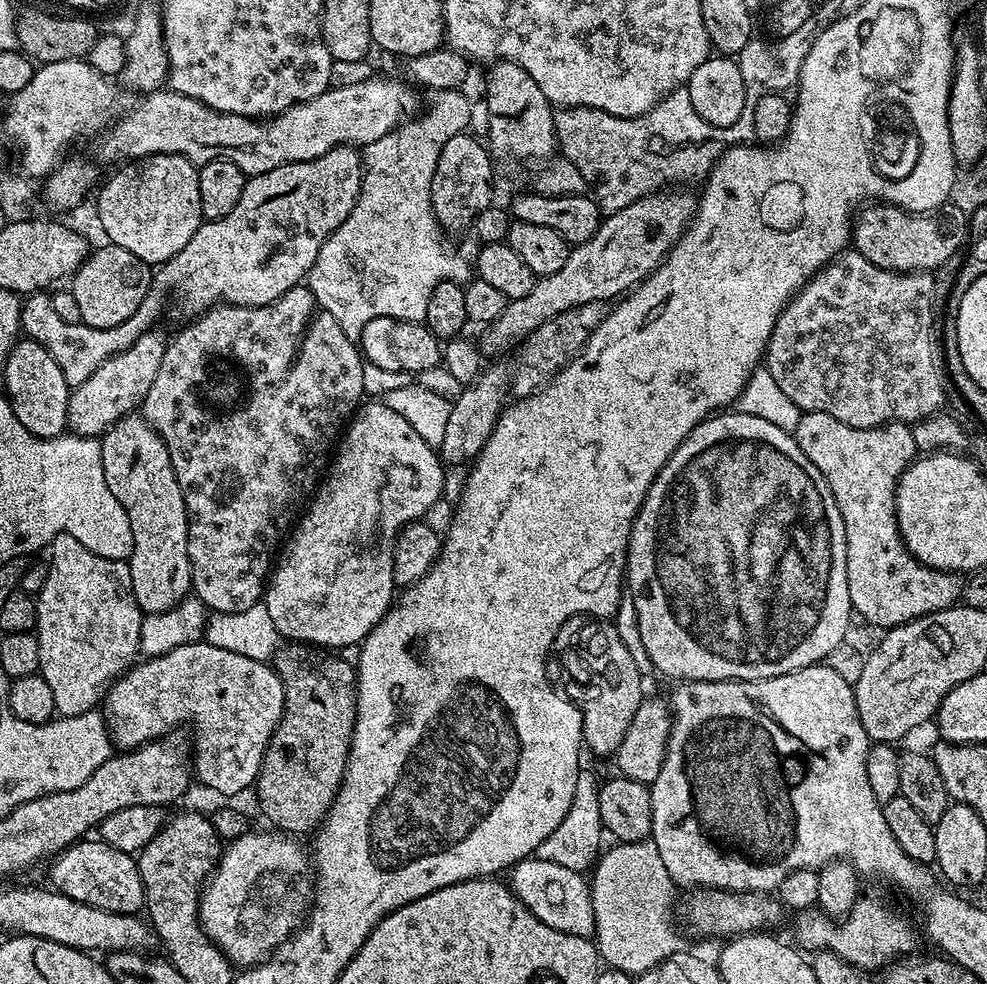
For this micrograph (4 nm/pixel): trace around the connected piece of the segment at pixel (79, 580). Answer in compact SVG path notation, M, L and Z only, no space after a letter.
M69 532L52 539L51 552L52 560L47 561L46 586L42 586L36 596L38 618L34 634L38 638L38 674L46 686L50 686L50 694L54 694L56 712L60 716L78 717L93 711L103 701L108 685L137 663L141 655L139 634L144 616L132 593L127 560L102 558L86 550L86 546Z

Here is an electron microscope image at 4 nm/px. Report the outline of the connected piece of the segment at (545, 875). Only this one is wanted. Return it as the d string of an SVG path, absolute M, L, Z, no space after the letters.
M529 858L512 865L510 875L512 893L528 907L534 918L538 918L538 922L546 922L546 926L554 926L554 930L562 930L562 934L591 937L595 933L592 890L581 873L566 870L566 866L558 866L558 862Z

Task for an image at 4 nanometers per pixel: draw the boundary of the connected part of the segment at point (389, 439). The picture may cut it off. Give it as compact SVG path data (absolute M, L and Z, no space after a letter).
M382 402L368 403L353 415L347 425L327 465L326 475L319 481L298 523L291 529L268 577L262 602L285 641L319 646L325 650L344 650L340 648L364 641L394 603L394 593L398 588L394 578L396 536L406 525L423 521L440 496L442 500L445 495L446 468L437 449L422 442L418 430L410 426L402 414L394 414L394 410Z

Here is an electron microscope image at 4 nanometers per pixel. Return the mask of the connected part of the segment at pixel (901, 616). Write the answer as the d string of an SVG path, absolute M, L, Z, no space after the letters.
M880 488L872 504L864 504L864 500L848 500L848 496L844 496L842 522L846 526L846 582L850 586L853 613L859 619L861 616L866 623L877 624L880 630L887 630L949 608L961 599L965 581L957 573L926 566L905 546L896 521L896 492L884 492L884 488Z

